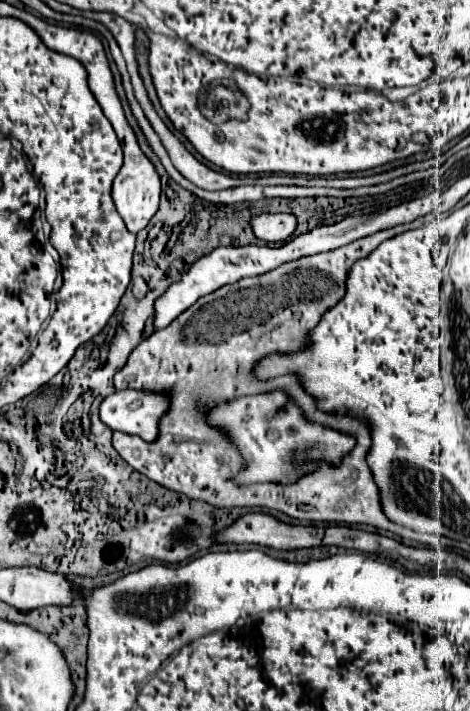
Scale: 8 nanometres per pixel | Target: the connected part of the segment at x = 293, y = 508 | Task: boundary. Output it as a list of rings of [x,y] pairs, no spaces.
[[[420,221],[398,225],[334,251],[288,261],[264,275],[246,277],[218,289],[218,293],[198,299],[196,305],[182,313],[182,317],[174,319],[168,327],[154,331],[130,353],[126,365],[114,375],[114,387],[170,389],[170,413],[162,419],[156,443],[146,443],[140,437],[114,431],[112,443],[118,455],[166,489],[204,501],[212,507],[268,507],[300,521],[372,525],[392,533],[392,521],[382,511],[380,489],[366,463],[372,443],[370,423],[364,417],[322,413],[318,407],[306,407],[298,401],[312,421],[354,435],[358,441],[356,449],[352,449],[338,469],[318,469],[318,473],[302,477],[302,481],[294,485],[260,483],[242,485],[242,489],[238,489],[238,485],[230,485],[230,473],[242,469],[242,457],[238,457],[234,445],[230,445],[218,429],[206,425],[206,409],[238,395],[272,391],[274,385],[270,381],[262,385],[262,379],[254,379],[258,361],[274,353],[284,355],[296,353],[298,349],[302,351],[310,343],[310,331],[318,325],[322,315],[344,297],[350,267],[358,259],[368,257],[382,241],[420,225]]]

